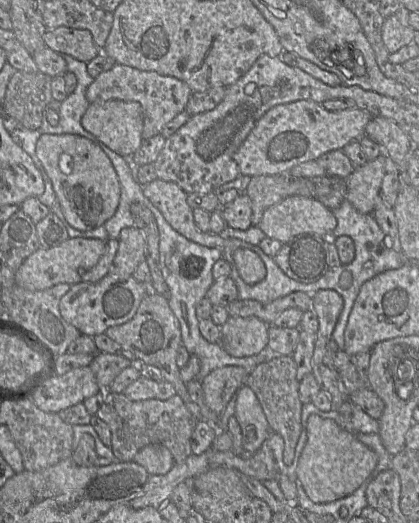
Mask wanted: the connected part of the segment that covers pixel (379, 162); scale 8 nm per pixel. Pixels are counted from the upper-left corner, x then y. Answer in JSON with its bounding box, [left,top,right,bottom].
[346,146,388,214]

